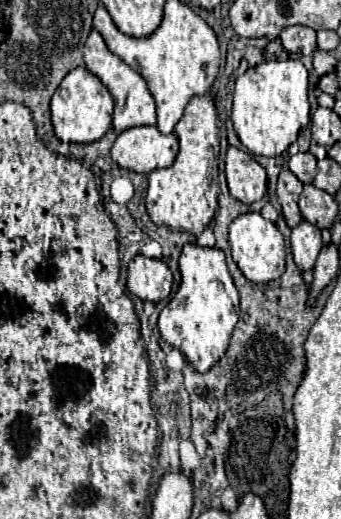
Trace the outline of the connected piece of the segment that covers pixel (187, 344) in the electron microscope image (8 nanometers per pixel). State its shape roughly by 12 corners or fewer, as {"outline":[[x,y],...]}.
{"outline":[[184,244],[162,340],[198,372],[226,352],[238,290],[220,248]]}

